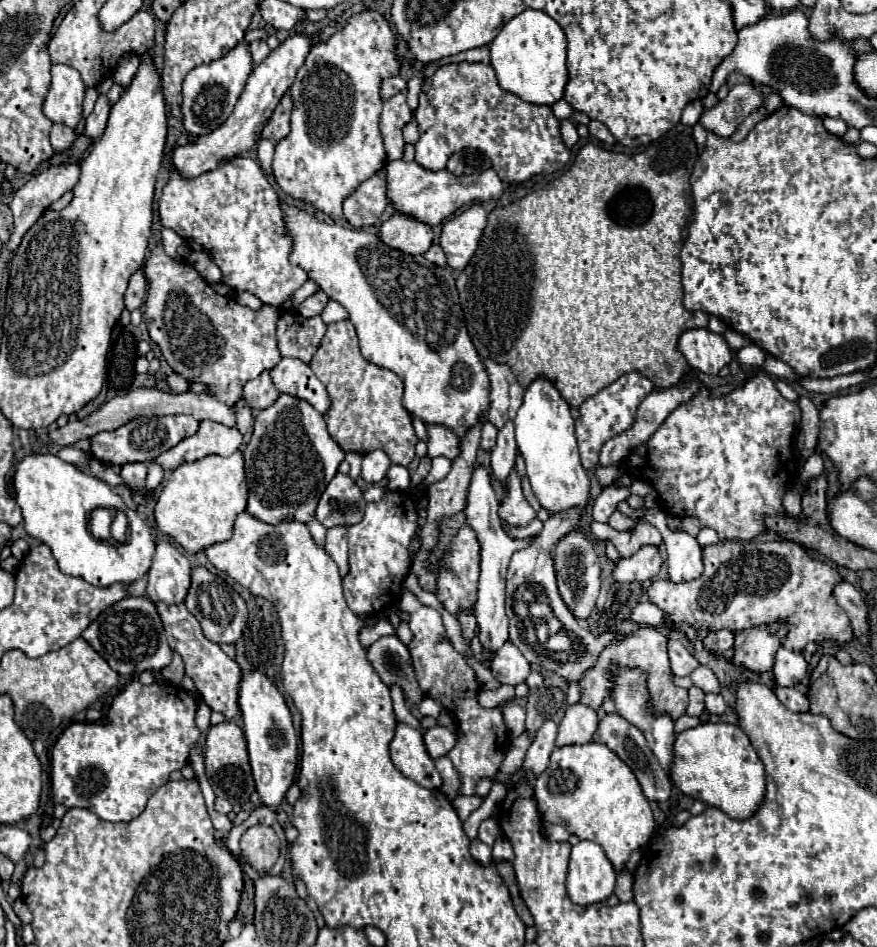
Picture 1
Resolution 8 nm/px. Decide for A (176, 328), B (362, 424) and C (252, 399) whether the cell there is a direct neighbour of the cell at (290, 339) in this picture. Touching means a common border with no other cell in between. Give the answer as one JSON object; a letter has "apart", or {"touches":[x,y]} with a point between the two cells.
{"A":{"touches":[277,341]},"B":{"touches":[324,334]},"C":"apart"}

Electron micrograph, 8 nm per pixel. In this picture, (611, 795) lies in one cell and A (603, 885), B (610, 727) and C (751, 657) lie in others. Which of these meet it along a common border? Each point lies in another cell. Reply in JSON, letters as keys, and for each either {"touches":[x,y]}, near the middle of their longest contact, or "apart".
{"A":{"touches":[603,852]},"B":{"touches":[627,766]},"C":"apart"}

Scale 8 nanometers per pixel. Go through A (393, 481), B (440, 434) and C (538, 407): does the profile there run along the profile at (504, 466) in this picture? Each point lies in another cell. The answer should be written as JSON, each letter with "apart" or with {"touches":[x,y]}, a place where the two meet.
{"A":"apart","B":"apart","C":{"touches":[514,436]}}

